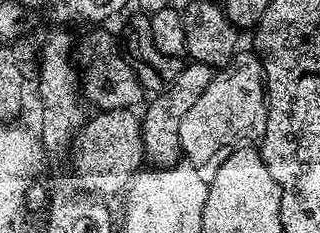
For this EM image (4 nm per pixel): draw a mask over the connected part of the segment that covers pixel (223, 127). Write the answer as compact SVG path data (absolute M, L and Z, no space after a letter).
M237 52L229 65L217 68L210 85L198 98L198 103L186 111L182 127L178 127L178 139L183 160L211 183L218 175L218 167L226 163L233 149L251 146L259 142L266 131L268 118L268 94L264 80L264 62L255 52Z

